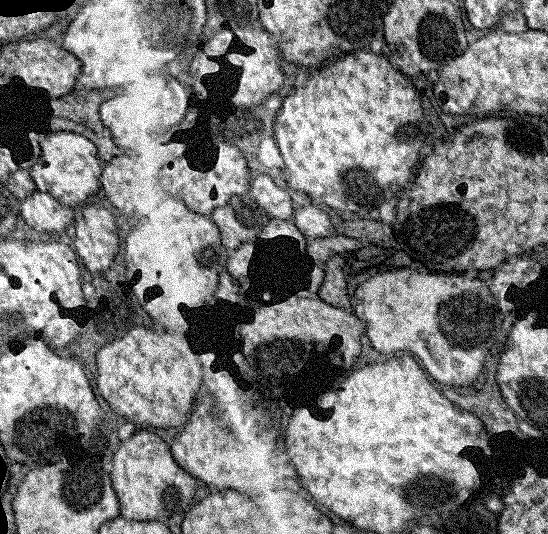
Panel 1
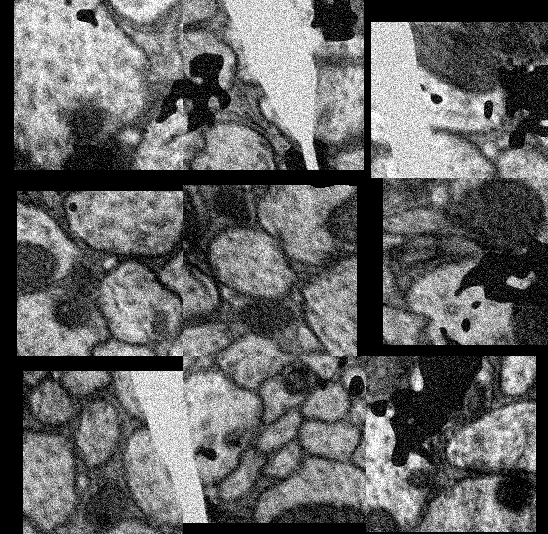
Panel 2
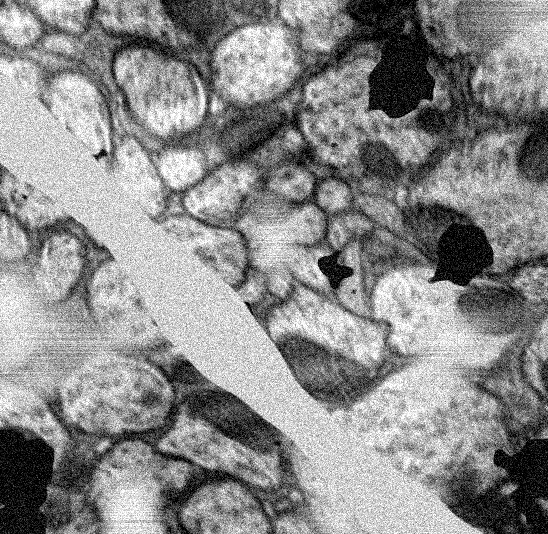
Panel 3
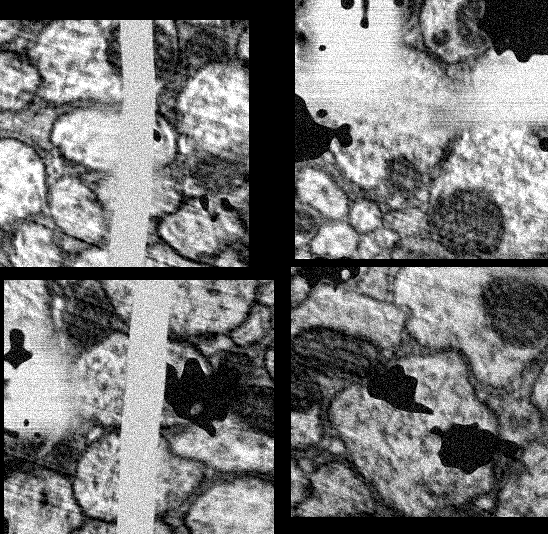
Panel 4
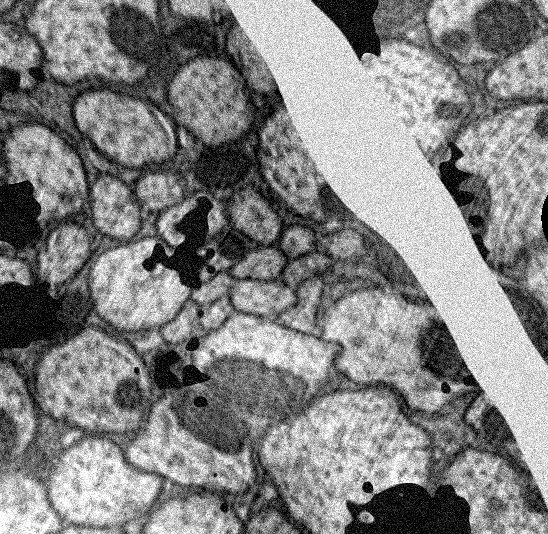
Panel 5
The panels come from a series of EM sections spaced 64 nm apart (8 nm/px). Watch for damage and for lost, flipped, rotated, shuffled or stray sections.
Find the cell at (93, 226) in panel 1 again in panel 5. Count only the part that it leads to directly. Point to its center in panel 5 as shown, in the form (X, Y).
(68, 248)

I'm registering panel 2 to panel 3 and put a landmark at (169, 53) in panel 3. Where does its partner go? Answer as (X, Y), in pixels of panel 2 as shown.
(347, 61)

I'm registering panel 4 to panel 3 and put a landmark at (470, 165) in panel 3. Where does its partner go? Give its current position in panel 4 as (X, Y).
(483, 138)

